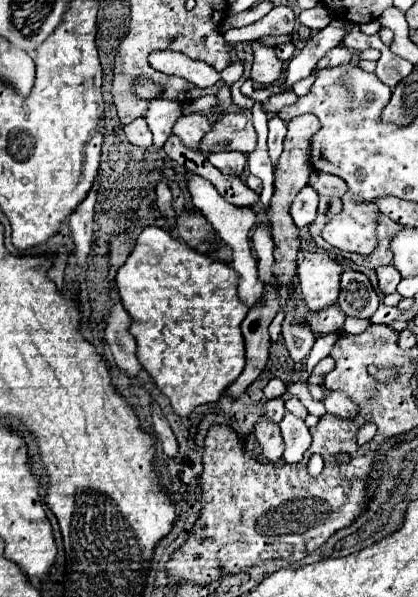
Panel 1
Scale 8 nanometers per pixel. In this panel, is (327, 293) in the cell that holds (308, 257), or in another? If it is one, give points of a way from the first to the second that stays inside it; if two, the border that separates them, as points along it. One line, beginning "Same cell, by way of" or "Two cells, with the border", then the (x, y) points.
Same cell, by way of (316, 261)

